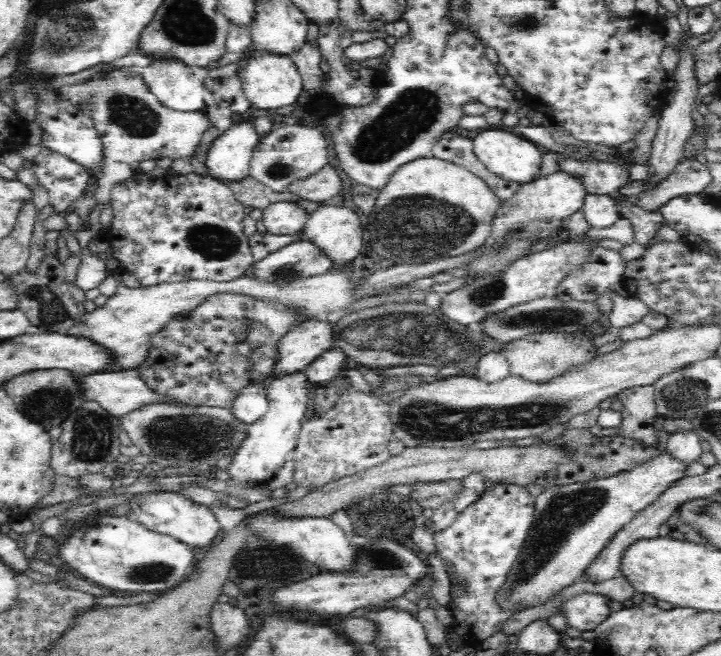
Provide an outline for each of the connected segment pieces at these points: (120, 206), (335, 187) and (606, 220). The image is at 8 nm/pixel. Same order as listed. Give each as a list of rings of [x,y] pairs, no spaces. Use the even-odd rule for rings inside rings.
[[[139,168],[135,170],[130,170],[130,174],[124,178],[124,180],[115,181],[110,188],[111,192],[111,206],[113,212],[113,221],[110,231],[112,232],[112,237],[114,240],[111,245],[115,247],[115,250],[119,253],[120,262],[122,263],[122,268],[128,274],[134,274],[137,276],[141,282],[142,287],[151,287],[162,283],[178,282],[180,280],[216,280],[216,281],[226,281],[234,280],[238,276],[250,273],[252,268],[254,268],[256,262],[253,259],[252,248],[250,247],[250,242],[248,237],[244,234],[242,228],[242,220],[246,218],[246,204],[244,204],[231,189],[229,184],[220,182],[208,174],[196,174],[190,172],[190,174],[178,174],[172,175],[171,173],[166,176],[151,176],[150,172],[144,172]]]
[[[328,163],[320,172],[305,181],[294,181],[289,191],[301,196],[302,199],[314,202],[330,200],[332,196],[344,192],[344,180],[340,178],[338,170]]]
[[[588,193],[582,211],[594,228],[608,228],[620,218],[620,207],[621,201],[610,194]]]

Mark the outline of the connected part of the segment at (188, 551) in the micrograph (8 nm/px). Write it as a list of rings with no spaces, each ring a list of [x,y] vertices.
[[[100,516],[96,526],[81,526],[65,540],[60,554],[61,558],[84,579],[99,587],[120,590],[123,594],[141,592],[165,594],[182,585],[194,571],[194,565],[192,565],[194,550],[190,546],[176,540],[173,536],[152,532],[138,520],[128,517]]]

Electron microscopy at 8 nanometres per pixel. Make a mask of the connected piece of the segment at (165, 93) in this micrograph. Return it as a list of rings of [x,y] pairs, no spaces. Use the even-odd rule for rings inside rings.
[[[152,59],[143,70],[143,80],[164,108],[183,113],[202,112],[207,108],[204,83],[183,62]]]

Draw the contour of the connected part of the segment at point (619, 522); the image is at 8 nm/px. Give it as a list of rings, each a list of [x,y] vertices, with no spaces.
[[[657,449],[653,458],[628,472],[585,483],[547,486],[534,499],[534,520],[502,595],[510,599],[525,596],[527,600],[538,600],[551,589],[575,583],[614,534],[674,483],[686,478],[686,470],[696,462],[699,458],[688,463],[688,459],[678,459],[670,450]]]

